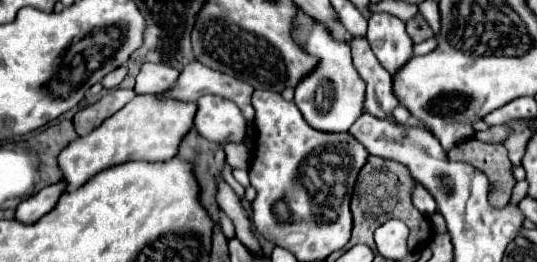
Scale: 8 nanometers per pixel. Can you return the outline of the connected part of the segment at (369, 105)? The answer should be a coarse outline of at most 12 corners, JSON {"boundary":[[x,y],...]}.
{"boundary":[[353,38],[353,66],[367,84],[363,110],[395,122],[393,78],[365,38]]}

